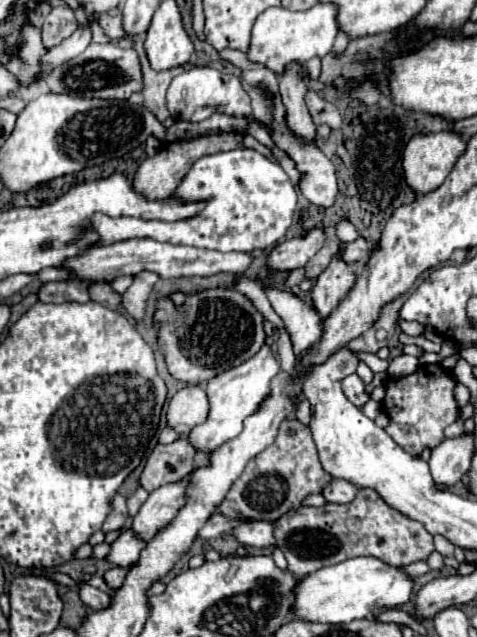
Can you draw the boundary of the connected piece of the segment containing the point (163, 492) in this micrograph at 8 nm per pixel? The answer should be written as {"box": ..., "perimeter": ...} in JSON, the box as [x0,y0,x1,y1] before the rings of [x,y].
{"box":[130,474,190,540],"perimeter":[[[190,474],[182,482],[174,482],[174,486],[162,486],[148,496],[132,520],[130,530],[136,534],[136,538],[150,540],[162,526],[166,526],[166,522],[174,520],[174,514],[178,514],[186,500],[188,480]]]}

